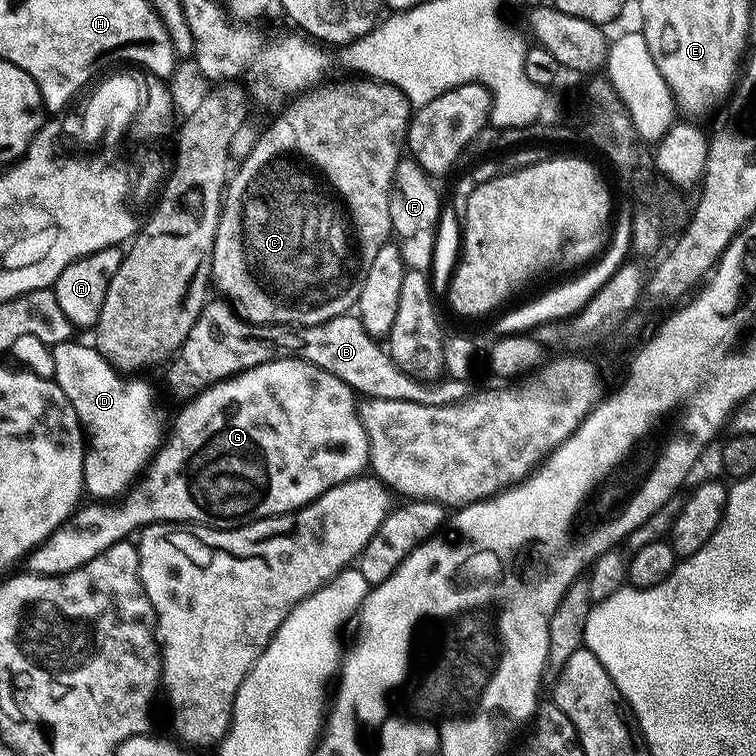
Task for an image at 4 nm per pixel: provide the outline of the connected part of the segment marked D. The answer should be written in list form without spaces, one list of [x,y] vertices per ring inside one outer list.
[[[69,338],[61,344],[51,345],[52,372],[56,384],[70,398],[74,414],[80,420],[80,427],[86,437],[84,454],[84,490],[93,501],[116,502],[141,479],[142,473],[151,464],[166,439],[164,416],[152,397],[152,388],[136,374],[125,374],[114,367],[91,343],[75,344]]]

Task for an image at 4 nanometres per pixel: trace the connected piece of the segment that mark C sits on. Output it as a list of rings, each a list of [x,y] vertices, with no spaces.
[[[348,78],[345,84],[334,84],[330,88],[325,86],[317,87],[307,94],[301,95],[293,99],[291,103],[283,109],[284,113],[261,134],[256,140],[256,145],[248,152],[248,157],[240,164],[240,169],[235,169],[234,176],[244,183],[244,193],[240,196],[240,224],[244,227],[244,248],[248,251],[248,264],[252,268],[220,268],[220,266],[213,267],[211,283],[214,285],[221,297],[234,309],[237,316],[241,320],[250,324],[287,324],[289,326],[299,326],[302,324],[321,324],[335,316],[345,315],[349,310],[357,307],[360,295],[362,294],[362,286],[366,282],[366,274],[370,270],[370,266],[374,263],[374,258],[378,254],[378,250],[382,250],[382,246],[389,243],[390,237],[393,235],[392,223],[390,222],[390,194],[392,193],[392,179],[394,178],[394,170],[398,166],[398,162],[402,158],[402,149],[406,144],[406,137],[408,134],[408,123],[411,122],[414,115],[413,105],[409,104],[406,94],[402,94],[402,90],[398,90],[389,84],[383,84],[381,80],[374,80],[371,78]]]

